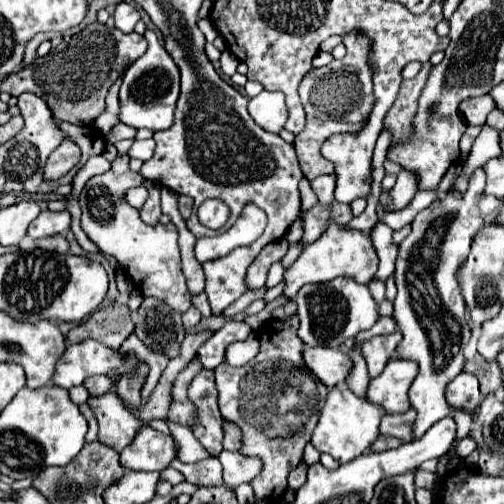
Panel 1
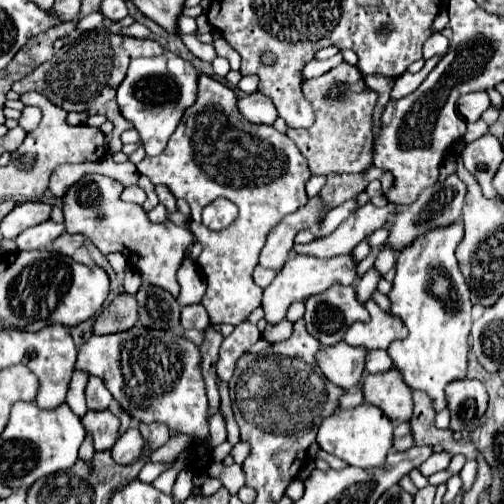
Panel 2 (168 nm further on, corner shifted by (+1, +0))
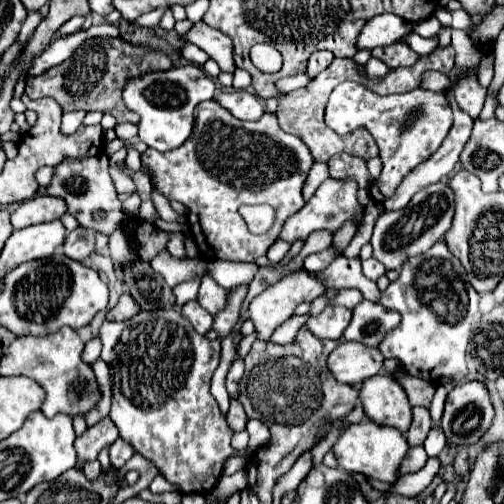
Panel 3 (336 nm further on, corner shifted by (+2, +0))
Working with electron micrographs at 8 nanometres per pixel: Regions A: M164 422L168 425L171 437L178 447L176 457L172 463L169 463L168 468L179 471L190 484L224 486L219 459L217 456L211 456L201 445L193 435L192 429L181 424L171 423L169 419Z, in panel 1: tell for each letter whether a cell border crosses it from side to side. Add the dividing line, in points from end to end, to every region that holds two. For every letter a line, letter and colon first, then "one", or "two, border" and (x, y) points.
A: two, border (176, 455), (182, 462), (196, 462), (211, 456)

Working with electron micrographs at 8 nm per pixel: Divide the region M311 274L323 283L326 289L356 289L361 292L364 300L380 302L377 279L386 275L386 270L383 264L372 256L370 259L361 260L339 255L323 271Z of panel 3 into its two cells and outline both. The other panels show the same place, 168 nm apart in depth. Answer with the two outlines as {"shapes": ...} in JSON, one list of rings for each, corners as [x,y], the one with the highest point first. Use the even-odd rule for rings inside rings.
{"shapes":[[[[339,255],[323,271],[311,274],[323,283],[326,289],[356,289],[361,292],[364,300],[380,302],[380,289],[377,282],[368,279],[362,273],[361,258]]],[[[371,256],[370,259],[362,260],[362,273],[368,279],[377,282],[381,275],[386,275],[386,270],[381,262]]]]}

